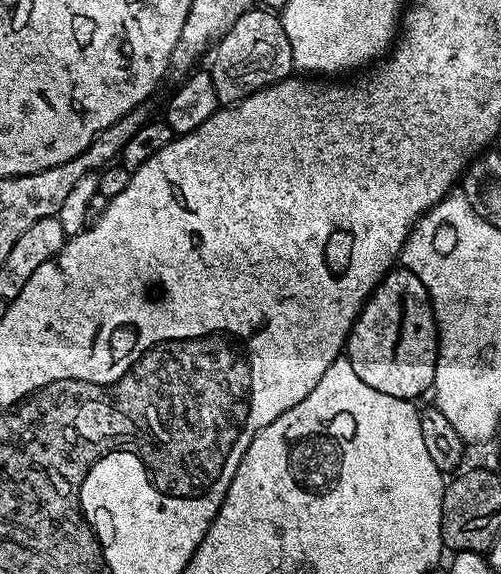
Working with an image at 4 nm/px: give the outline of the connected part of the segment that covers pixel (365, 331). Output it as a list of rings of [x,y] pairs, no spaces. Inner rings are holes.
[[[402,267],[392,269],[383,276],[383,282],[363,304],[363,310],[359,312],[359,318],[347,337],[345,356],[351,360],[353,371],[357,371],[357,379],[361,379],[361,383],[369,383],[373,391],[381,391],[385,395],[410,402],[415,399],[411,397],[419,397],[432,388],[438,351],[439,339],[435,327],[435,312],[431,310],[431,296],[425,291],[417,275]]]

